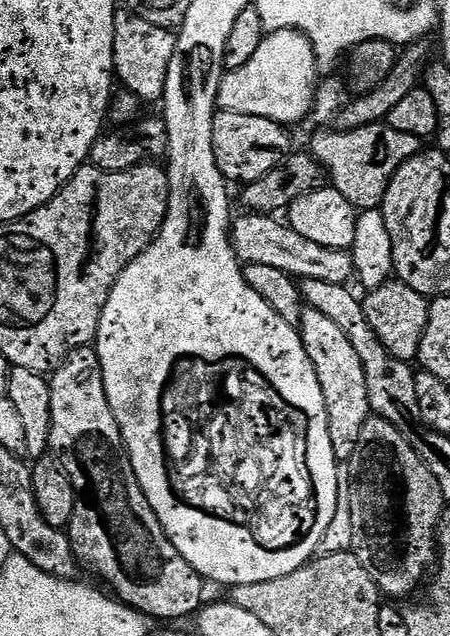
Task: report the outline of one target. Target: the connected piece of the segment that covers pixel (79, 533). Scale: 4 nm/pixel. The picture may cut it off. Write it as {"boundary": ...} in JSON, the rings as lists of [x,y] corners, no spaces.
{"boundary":[[[93,345],[77,346],[62,361],[62,365],[53,371],[49,383],[52,396],[49,453],[62,465],[76,492],[76,508],[72,512],[68,533],[79,563],[85,569],[87,566],[88,569],[95,570],[111,586],[109,589],[118,601],[131,610],[146,615],[147,619],[197,615],[204,605],[204,580],[192,568],[192,564],[188,564],[188,560],[184,560],[184,556],[176,552],[176,548],[150,513],[146,499],[142,497],[130,458],[126,455],[122,433],[116,424],[116,416],[112,412],[112,404],[108,404],[108,392],[104,388],[97,349]]]}

